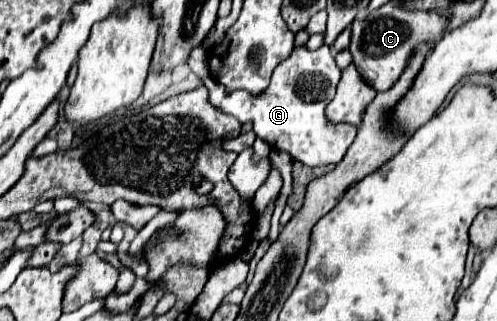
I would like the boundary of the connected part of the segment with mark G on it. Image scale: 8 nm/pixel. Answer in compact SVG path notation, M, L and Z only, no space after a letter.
M300 45L292 49L290 57L284 59L278 69L274 69L270 85L260 95L248 91L226 91L226 87L212 77L206 77L204 85L210 89L214 105L236 117L240 123L250 121L254 125L252 131L274 149L290 153L292 159L298 159L308 167L320 167L328 163L336 165L356 137L354 125L350 125L350 131L342 131L342 123L332 123L326 117L326 107L334 99L340 75L342 71L338 69L328 45L322 45L316 51Z

